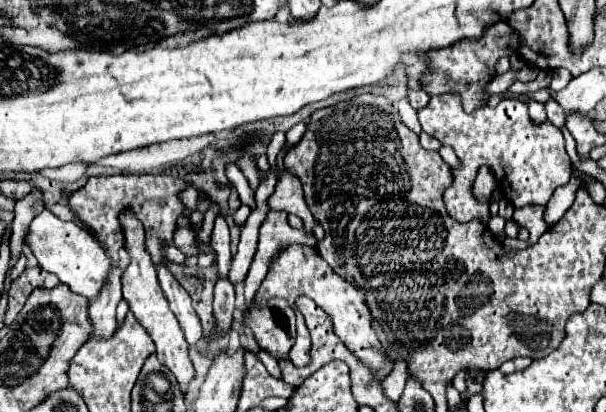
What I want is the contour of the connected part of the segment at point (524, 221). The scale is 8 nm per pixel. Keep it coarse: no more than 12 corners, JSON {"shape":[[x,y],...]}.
{"shape":[[528,205],[515,209],[512,218],[528,228],[530,240],[516,242],[522,250],[538,242],[548,228],[544,222],[545,206]]}

